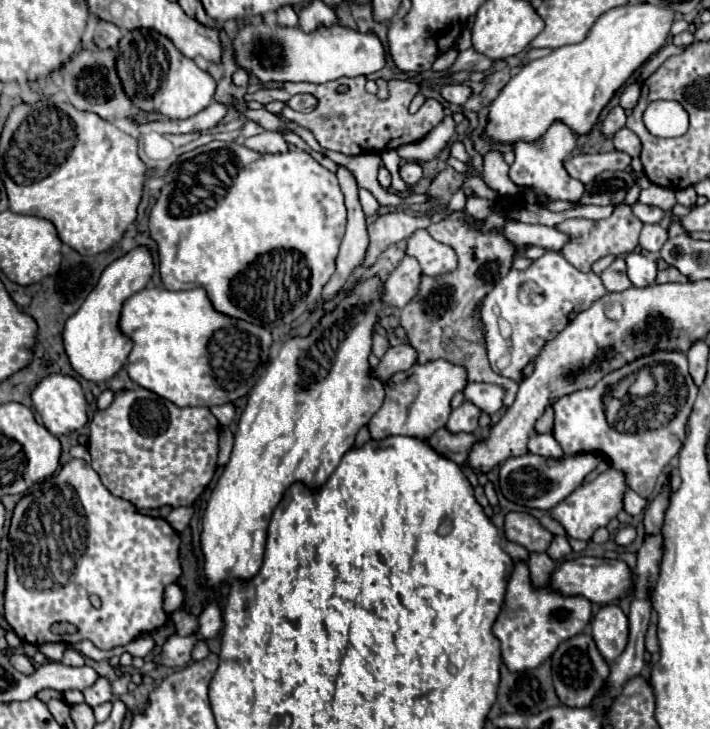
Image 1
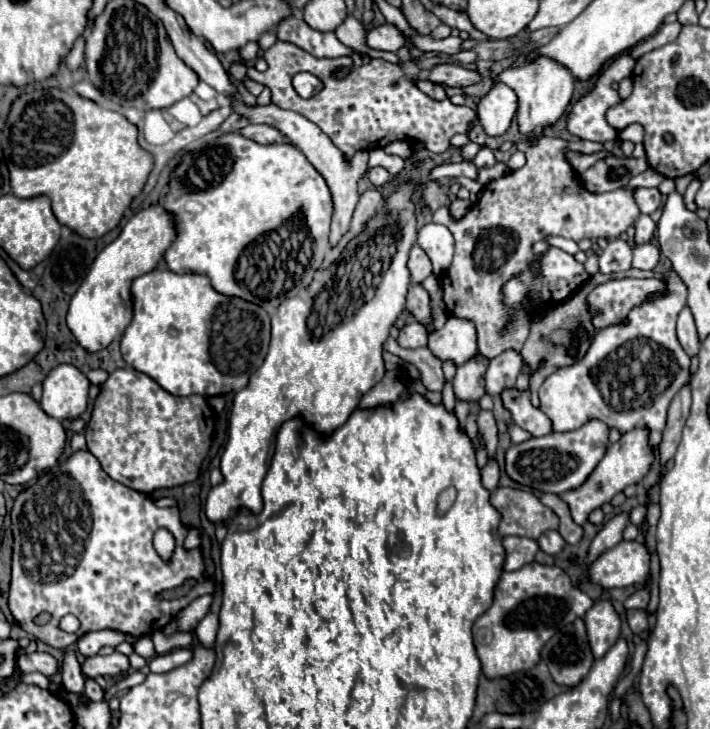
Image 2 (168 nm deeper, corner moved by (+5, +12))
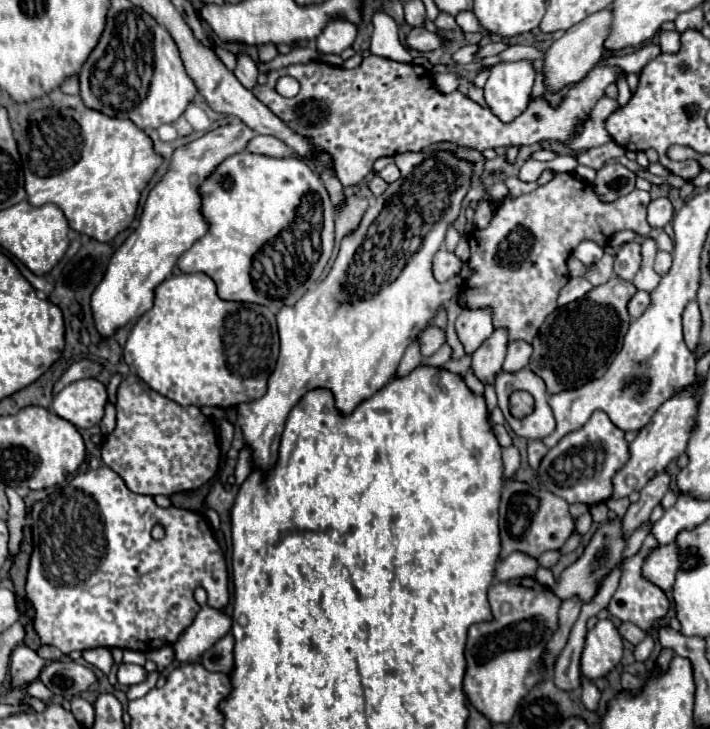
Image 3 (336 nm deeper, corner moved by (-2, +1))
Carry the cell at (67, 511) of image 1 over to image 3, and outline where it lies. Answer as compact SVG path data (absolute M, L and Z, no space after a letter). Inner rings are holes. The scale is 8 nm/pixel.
M101 465L95 471L87 469L85 473L75 475L69 483L53 489L53 493L49 493L45 499L41 499L37 505L33 505L33 509L29 511L29 519L31 519L31 533L33 533L33 553L31 553L31 561L29 561L25 591L27 591L27 601L35 609L33 627L39 635L41 645L55 645L63 655L69 655L71 651L85 651L85 649L95 649L95 647L119 647L119 649L135 649L135 651L149 653L149 651L155 651L159 647L173 645L175 639L185 631L185 627L191 625L191 619L199 611L199 603L193 597L197 587L203 587L207 591L207 605L209 607L223 609L229 603L227 565L225 565L223 553L221 553L217 541L213 539L213 533L207 527L205 519L199 513L193 513L187 509L177 509L177 507L161 509L161 507L157 507L153 497L137 495L137 493L129 491L125 487L123 479L119 479L119 475L105 465ZM157 519L165 527L165 537L161 541L155 541L151 537L151 527L157 523Z

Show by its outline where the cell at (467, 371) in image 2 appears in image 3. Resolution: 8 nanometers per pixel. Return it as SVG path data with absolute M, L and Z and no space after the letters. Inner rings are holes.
M495 329L493 335L487 339L487 343L483 343L479 351L475 351L471 369L483 385L495 383L495 377L501 371L505 359L505 351L507 351L507 333L499 329Z

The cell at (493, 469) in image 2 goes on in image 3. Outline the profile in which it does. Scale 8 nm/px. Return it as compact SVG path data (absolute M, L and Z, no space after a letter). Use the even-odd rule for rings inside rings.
M511 445L503 449L503 479L511 481L519 467L519 451Z

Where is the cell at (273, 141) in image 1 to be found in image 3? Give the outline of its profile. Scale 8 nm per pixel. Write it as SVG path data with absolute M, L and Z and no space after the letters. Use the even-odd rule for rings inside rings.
M257 135L249 141L247 151L251 153L259 153L259 155L269 155L269 157L289 157L293 155L293 151L277 137L269 137L269 135Z

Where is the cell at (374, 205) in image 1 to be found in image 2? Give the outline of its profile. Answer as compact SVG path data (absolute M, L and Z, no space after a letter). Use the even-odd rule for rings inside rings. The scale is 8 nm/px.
M374 148L370 152L370 162L368 168L376 166L376 164L400 164L400 170L404 170L404 160L400 156L388 156L382 148Z

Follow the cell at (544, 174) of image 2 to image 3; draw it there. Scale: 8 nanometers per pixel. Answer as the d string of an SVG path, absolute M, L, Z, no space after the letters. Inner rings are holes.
M553 173L553 179L531 193L519 197L507 197L497 209L493 219L485 229L475 229L469 235L469 249L471 255L467 259L467 267L471 275L463 283L465 307L469 309L489 309L493 313L493 327L505 329L509 343L513 341L527 341L531 343L537 335L541 323L551 315L557 305L557 295L569 281L567 273L567 257L581 241L595 241L599 247L605 247L617 233L631 229L637 235L647 237L651 227L647 223L647 205L649 205L647 191L633 191L613 203L603 203L597 199L595 191L589 183L579 181L571 173Z

